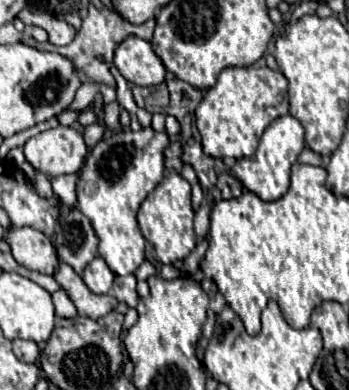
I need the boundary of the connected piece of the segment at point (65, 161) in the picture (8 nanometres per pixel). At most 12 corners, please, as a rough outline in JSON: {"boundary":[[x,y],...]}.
{"boundary":[[58,125],[28,139],[24,155],[48,177],[78,175],[88,147]]}

